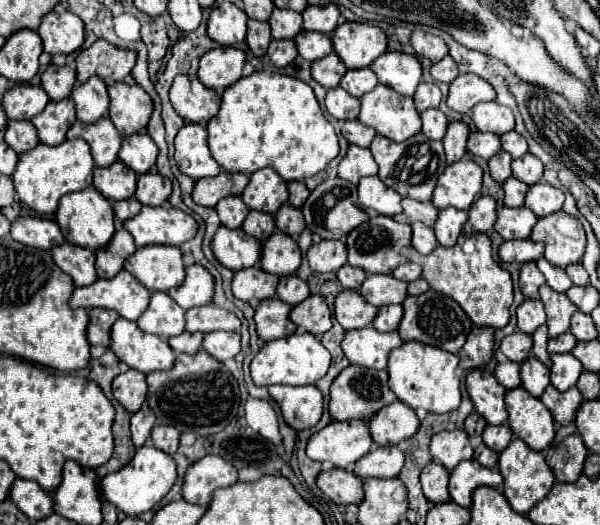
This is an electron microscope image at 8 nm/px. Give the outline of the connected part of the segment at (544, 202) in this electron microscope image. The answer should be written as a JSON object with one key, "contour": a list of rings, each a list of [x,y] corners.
{"contour":[[[536,183],[526,193],[526,207],[534,211],[538,217],[552,215],[560,211],[562,205],[564,205],[562,189],[556,189],[548,183]]]}

